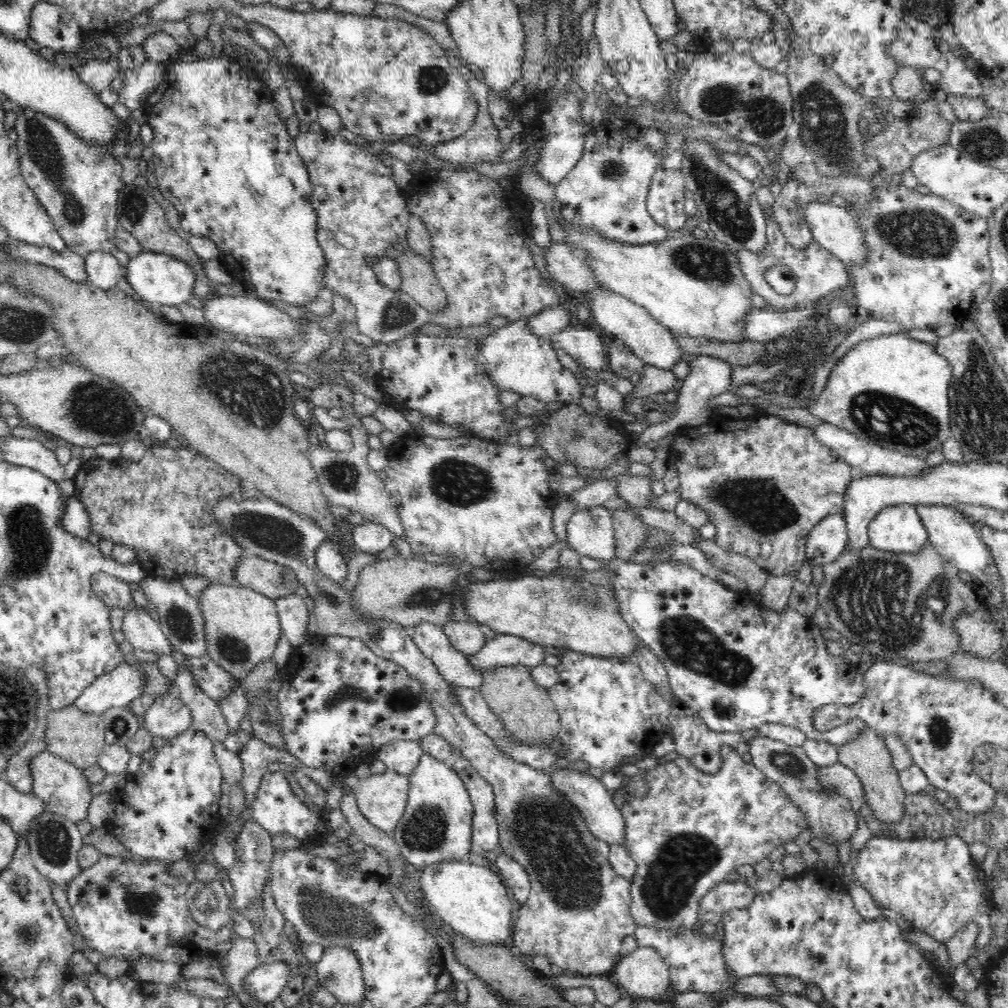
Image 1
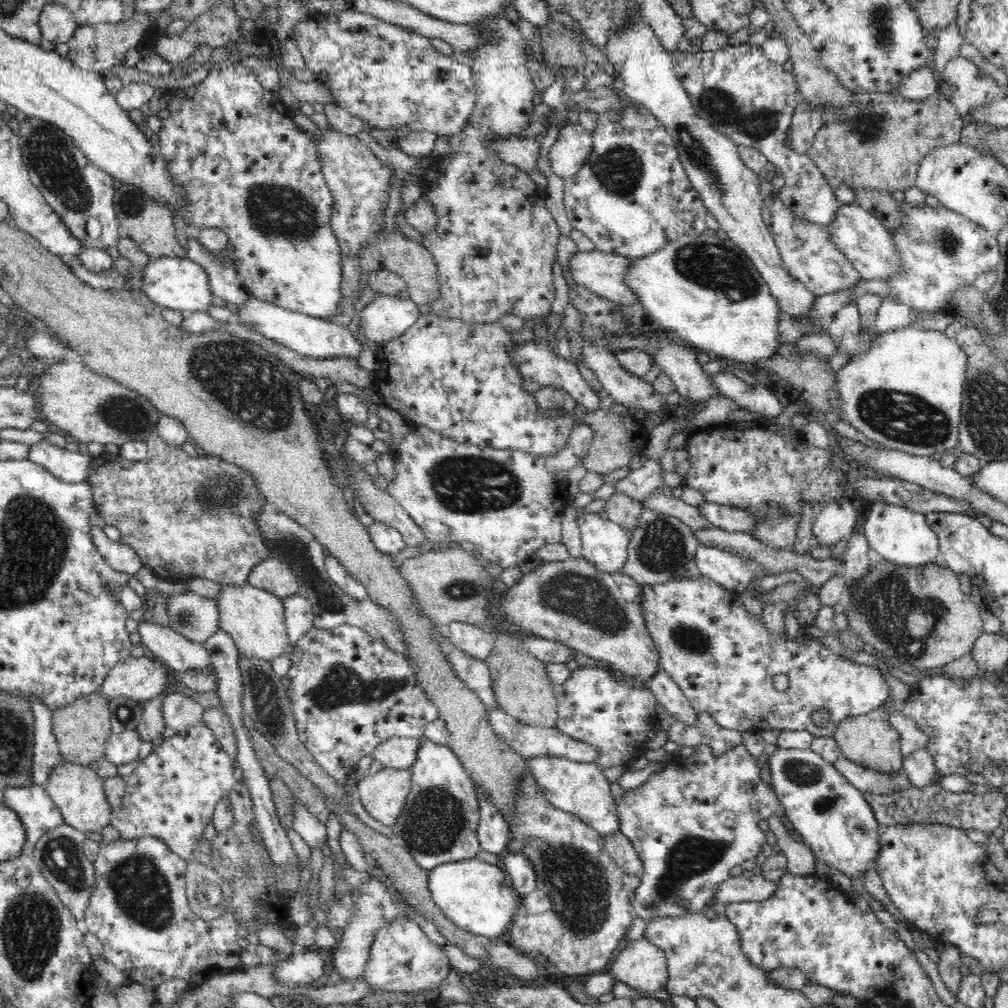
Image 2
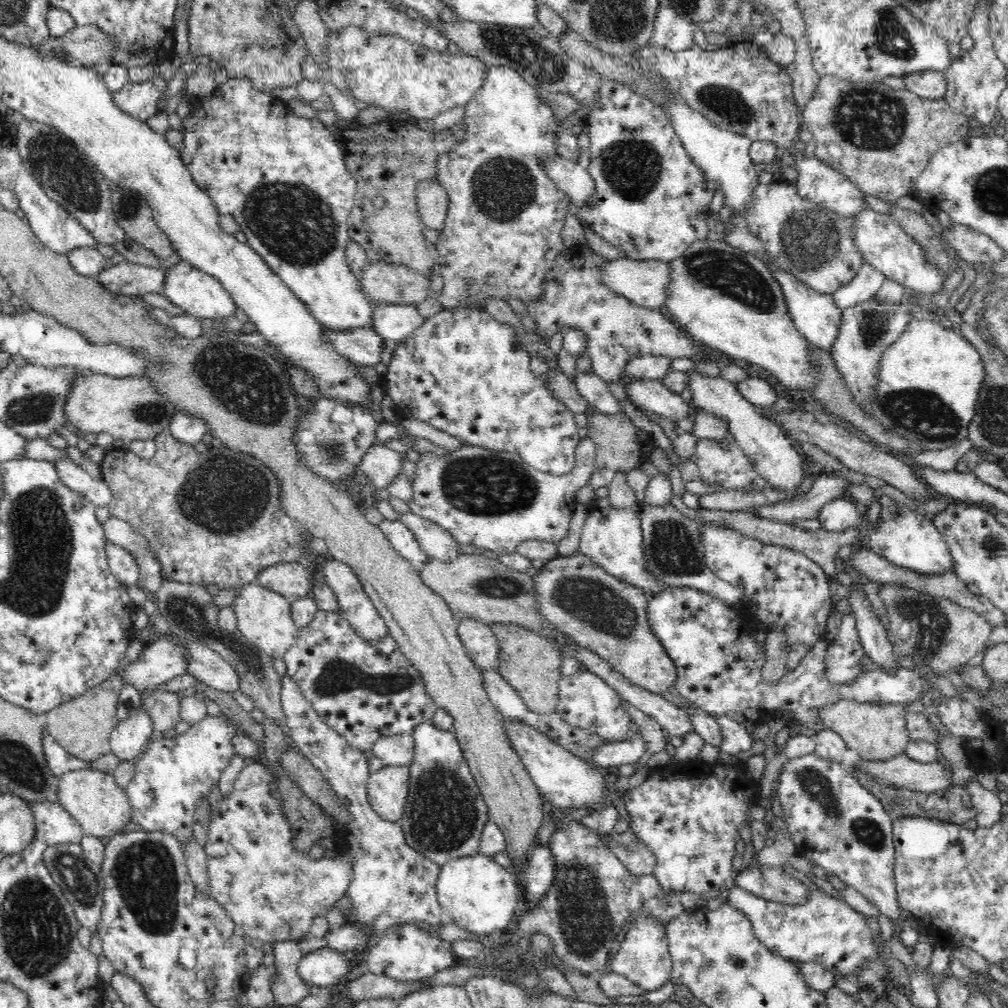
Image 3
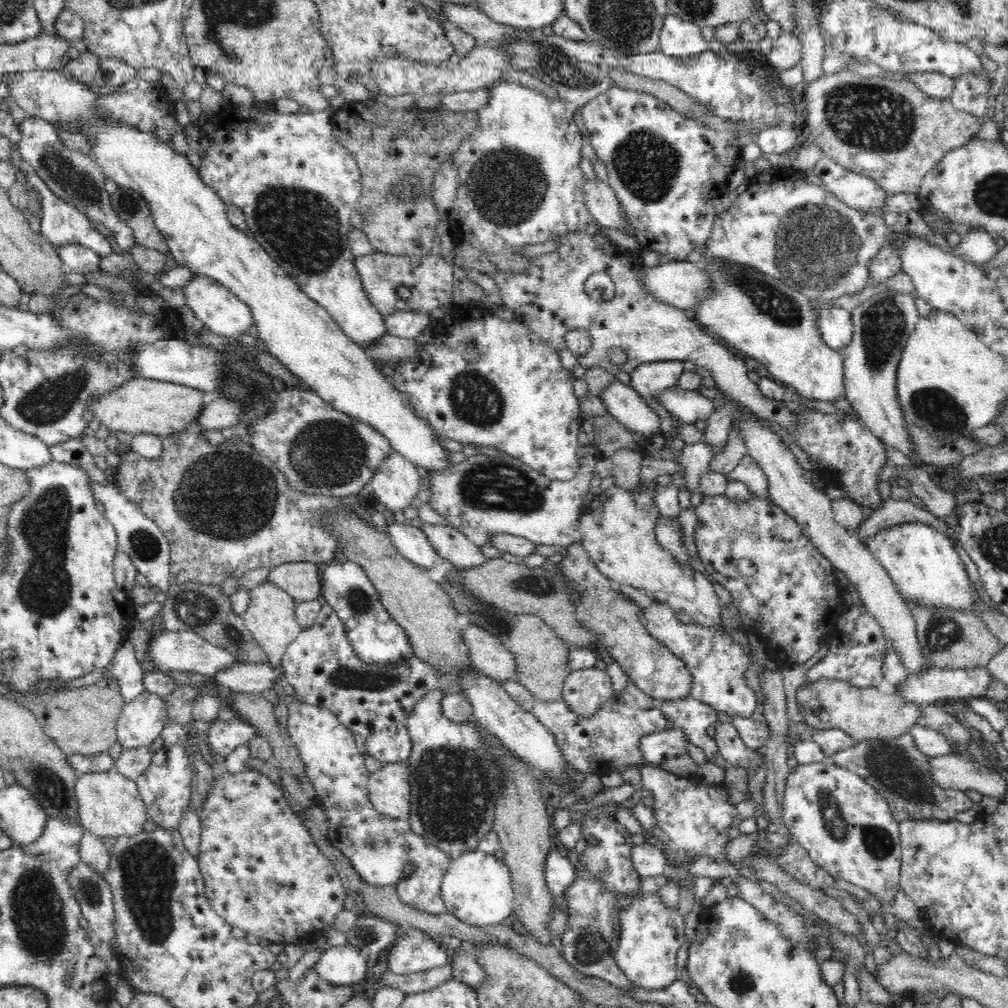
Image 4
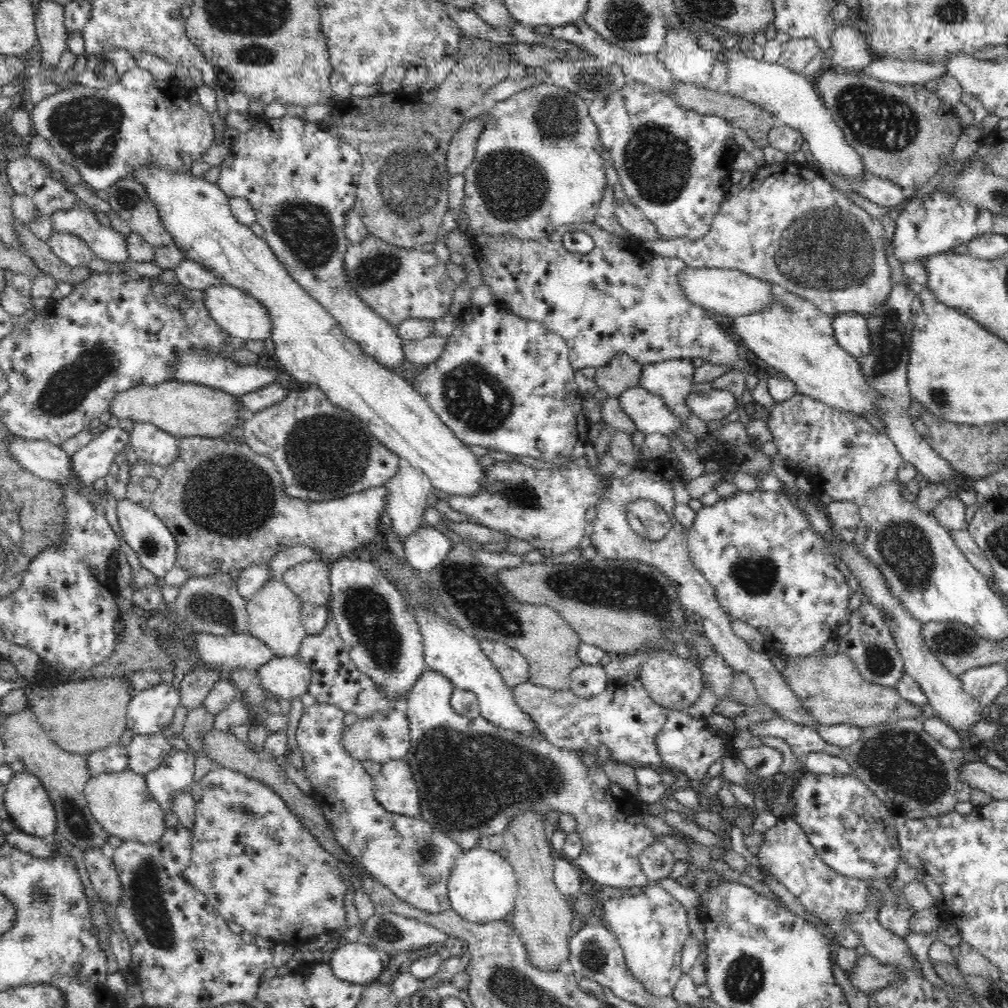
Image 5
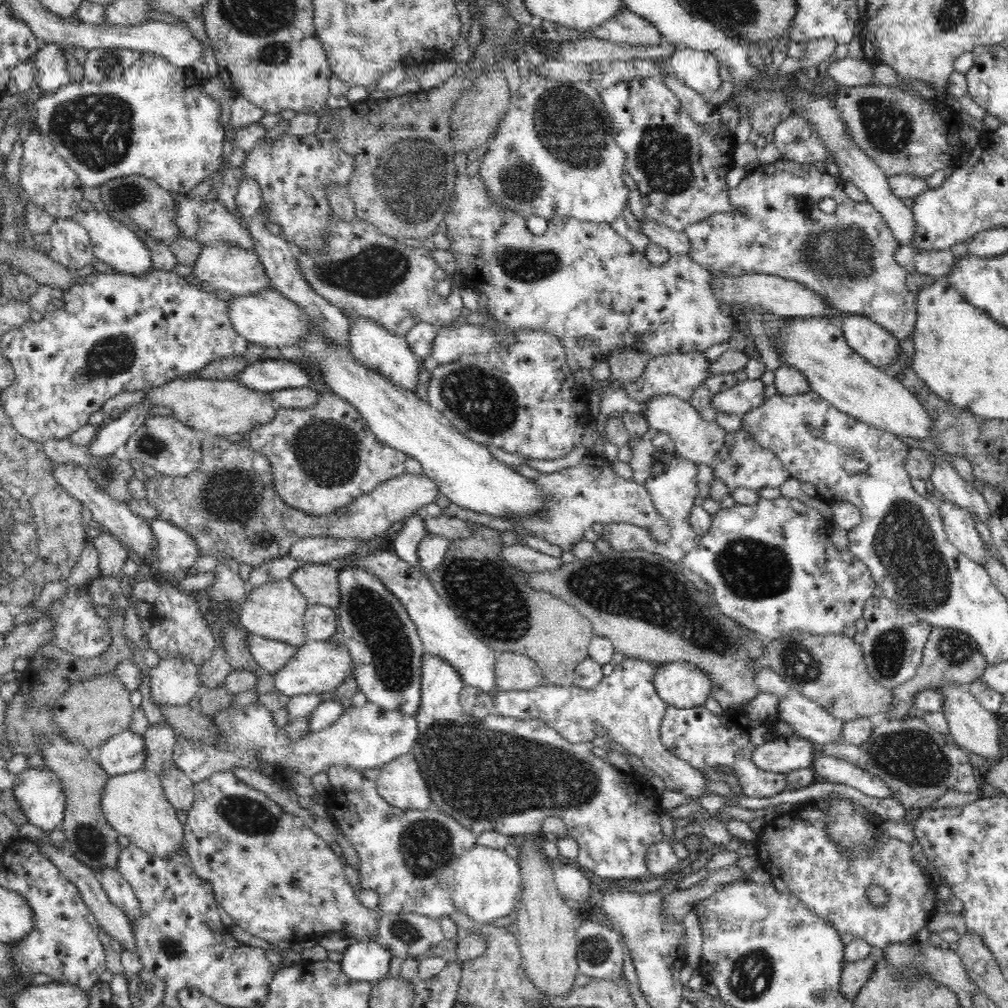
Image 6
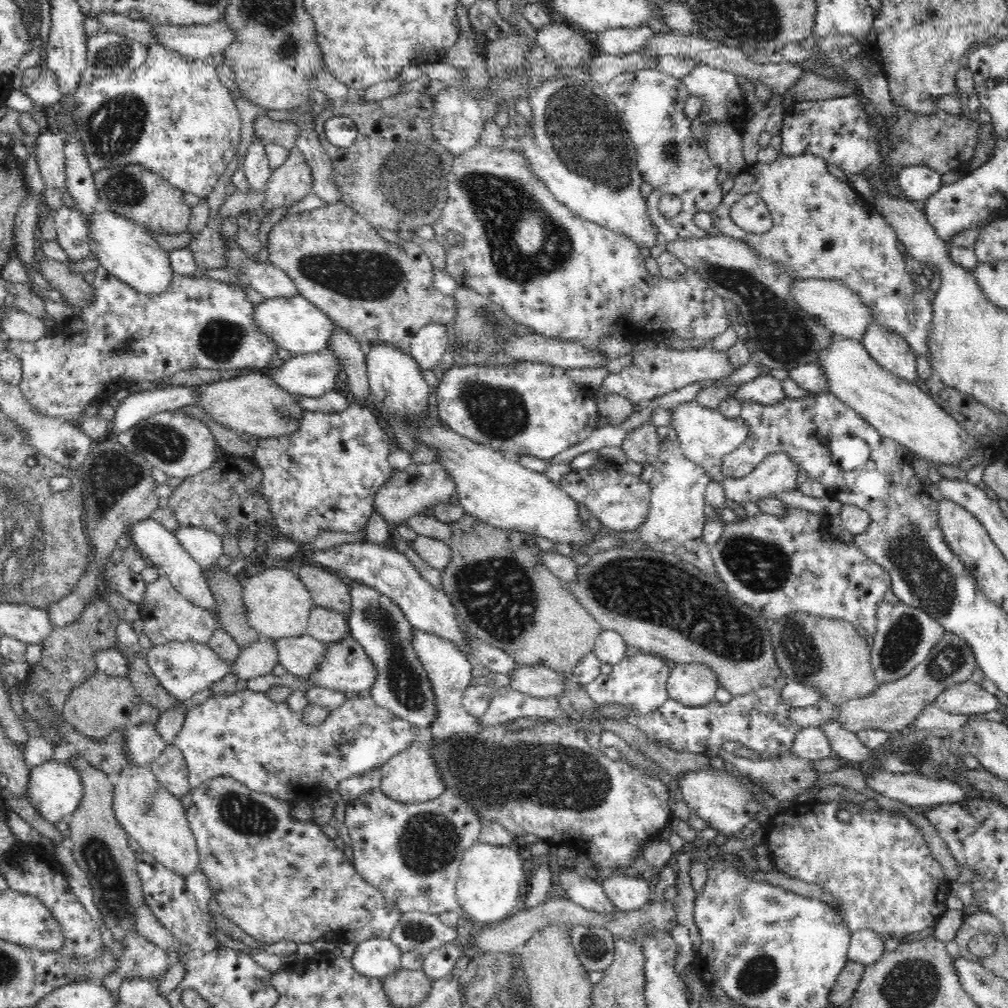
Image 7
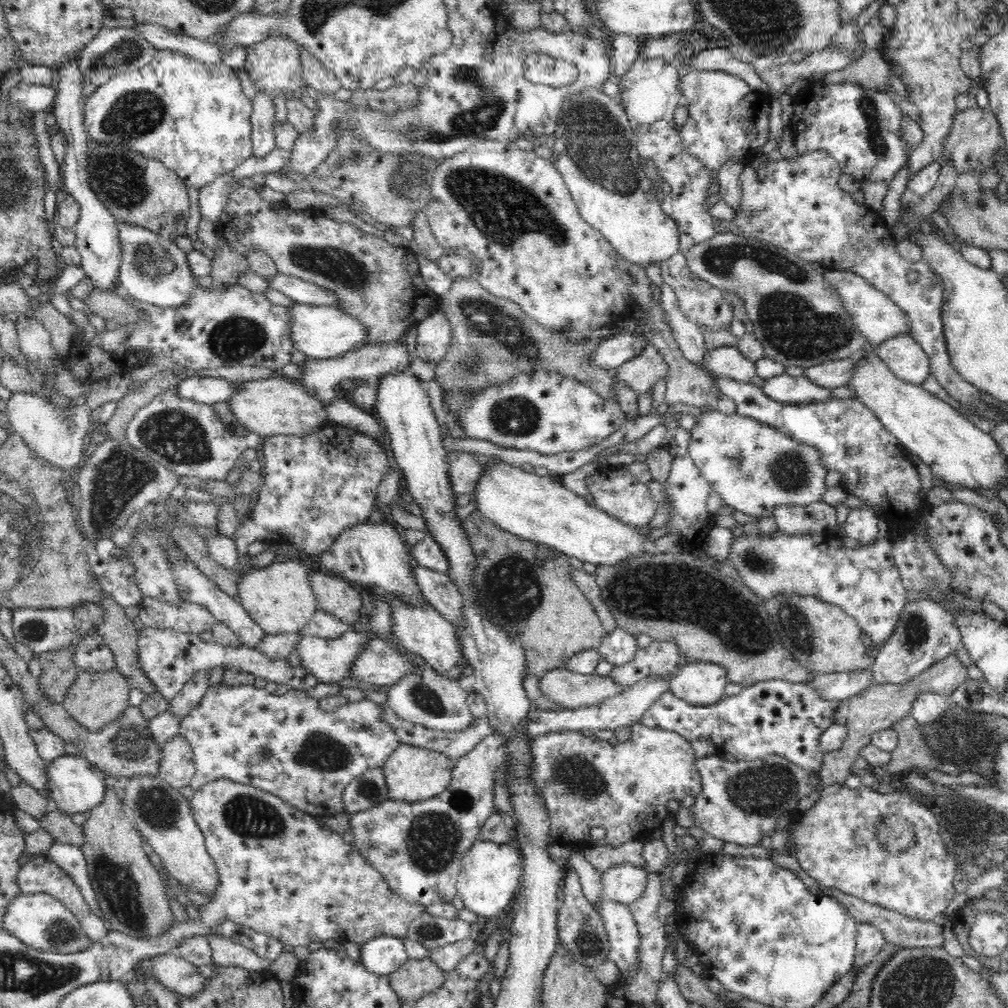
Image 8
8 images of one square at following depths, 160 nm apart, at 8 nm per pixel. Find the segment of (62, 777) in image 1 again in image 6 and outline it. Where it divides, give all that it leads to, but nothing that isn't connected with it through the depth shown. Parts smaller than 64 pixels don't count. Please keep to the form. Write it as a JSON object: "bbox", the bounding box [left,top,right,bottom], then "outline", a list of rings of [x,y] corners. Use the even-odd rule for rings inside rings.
{"bbox":[101,768,184,857],"outline":[[[144,768],[111,776],[103,785],[101,809],[107,823],[120,835],[127,836],[136,847],[158,855],[171,857],[184,846],[184,829],[176,817],[176,809],[166,798],[159,774]]]}

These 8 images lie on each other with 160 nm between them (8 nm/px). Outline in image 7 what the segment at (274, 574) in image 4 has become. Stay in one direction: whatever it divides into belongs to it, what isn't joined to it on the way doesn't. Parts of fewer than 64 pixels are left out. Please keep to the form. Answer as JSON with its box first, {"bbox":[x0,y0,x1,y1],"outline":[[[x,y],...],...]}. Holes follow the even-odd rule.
{"bbox":[296,564,352,616],"outline":[[[302,564],[296,574],[312,596],[315,606],[335,610],[345,616],[350,614],[352,595],[348,581],[311,564]]]}

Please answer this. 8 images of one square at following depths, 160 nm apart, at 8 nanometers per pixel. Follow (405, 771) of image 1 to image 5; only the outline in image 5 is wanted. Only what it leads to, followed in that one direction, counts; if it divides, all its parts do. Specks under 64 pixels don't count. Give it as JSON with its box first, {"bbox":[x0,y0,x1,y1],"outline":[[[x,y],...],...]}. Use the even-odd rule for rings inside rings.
{"bbox":[342,708,411,765],"outline":[[[403,708],[370,719],[351,719],[342,732],[342,745],[360,762],[374,761],[383,765],[388,761],[405,758],[411,745],[409,726],[407,712]]]}

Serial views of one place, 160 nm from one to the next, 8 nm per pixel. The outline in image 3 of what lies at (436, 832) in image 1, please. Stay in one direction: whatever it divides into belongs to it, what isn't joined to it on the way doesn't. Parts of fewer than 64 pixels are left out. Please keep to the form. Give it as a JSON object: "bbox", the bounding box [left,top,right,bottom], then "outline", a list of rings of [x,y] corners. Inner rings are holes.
{"bbox":[400,720,488,865],"outline":[[[431,720],[413,732],[415,754],[409,764],[409,793],[400,823],[406,845],[438,865],[479,853],[488,807],[470,772],[455,733],[438,730]]]}

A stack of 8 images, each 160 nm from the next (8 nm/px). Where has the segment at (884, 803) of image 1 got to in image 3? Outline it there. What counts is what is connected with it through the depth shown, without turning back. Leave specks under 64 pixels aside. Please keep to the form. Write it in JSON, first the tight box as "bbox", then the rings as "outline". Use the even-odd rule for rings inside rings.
{"bbox":[817,701,909,761],"outline":[[[839,701],[838,703],[827,705],[821,711],[821,720],[824,723],[824,728],[817,728],[818,731],[822,729],[830,729],[838,733],[852,750],[856,750],[862,759],[867,761],[887,761],[898,754],[905,752],[909,741],[909,734],[907,733],[906,722],[906,708],[896,703],[856,703],[856,701]]]}

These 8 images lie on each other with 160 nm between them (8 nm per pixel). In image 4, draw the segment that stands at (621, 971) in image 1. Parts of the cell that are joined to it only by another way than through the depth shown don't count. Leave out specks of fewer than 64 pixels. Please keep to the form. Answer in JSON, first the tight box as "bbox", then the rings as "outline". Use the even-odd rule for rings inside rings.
{"bbox":[615,894,684,990],"outline":[[[644,894],[618,914],[621,926],[615,961],[618,968],[637,987],[662,990],[676,981],[676,952],[684,944],[684,916],[678,907],[668,909],[657,894]]]}

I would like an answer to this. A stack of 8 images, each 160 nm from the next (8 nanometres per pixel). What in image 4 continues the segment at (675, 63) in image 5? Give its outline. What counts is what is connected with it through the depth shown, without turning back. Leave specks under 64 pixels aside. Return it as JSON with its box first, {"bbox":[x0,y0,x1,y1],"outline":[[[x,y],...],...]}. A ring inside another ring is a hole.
{"bbox":[659,13,709,60],"outline":[[[668,13],[659,34],[659,50],[666,55],[688,60],[708,50],[709,45],[702,37],[702,29],[675,14]]]}

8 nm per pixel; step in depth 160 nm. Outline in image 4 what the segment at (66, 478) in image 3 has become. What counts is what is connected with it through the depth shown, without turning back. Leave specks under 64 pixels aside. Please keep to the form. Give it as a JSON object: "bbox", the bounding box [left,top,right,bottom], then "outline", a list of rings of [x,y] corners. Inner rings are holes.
{"bbox":[91,482,170,592],"outline":[[[91,482],[91,489],[97,502],[105,506],[103,515],[114,527],[118,539],[118,547],[122,549],[136,566],[137,572],[144,575],[155,591],[167,592],[170,581],[170,547],[164,533],[151,518],[141,513],[141,510],[130,502],[118,487],[110,483]]]}

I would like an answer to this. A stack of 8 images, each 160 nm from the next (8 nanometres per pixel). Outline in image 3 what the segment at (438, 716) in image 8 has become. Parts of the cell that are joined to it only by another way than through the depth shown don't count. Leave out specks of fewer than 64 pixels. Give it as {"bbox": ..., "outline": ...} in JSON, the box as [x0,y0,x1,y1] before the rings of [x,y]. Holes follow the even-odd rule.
{"bbox":[323,558,390,643],"outline":[[[332,558],[323,560],[323,574],[338,600],[342,618],[368,643],[390,636],[386,623],[380,617],[372,600],[366,595],[362,583],[348,565]]]}

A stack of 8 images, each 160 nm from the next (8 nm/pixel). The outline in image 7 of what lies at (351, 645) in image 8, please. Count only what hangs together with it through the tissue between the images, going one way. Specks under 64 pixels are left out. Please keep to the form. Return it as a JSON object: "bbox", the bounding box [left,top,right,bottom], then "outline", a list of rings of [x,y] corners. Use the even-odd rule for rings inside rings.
{"bbox":[274,635,327,677],"outline":[[[309,635],[274,639],[278,664],[298,677],[309,677],[316,670],[327,653],[327,646]]]}

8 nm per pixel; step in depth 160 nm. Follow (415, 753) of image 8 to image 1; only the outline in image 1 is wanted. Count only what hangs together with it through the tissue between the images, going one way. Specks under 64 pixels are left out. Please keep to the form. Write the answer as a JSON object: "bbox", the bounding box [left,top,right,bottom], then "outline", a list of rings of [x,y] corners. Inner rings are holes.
{"bbox":[354,770,409,834],"outline":[[[388,770],[382,774],[360,779],[359,786],[354,790],[360,812],[376,828],[391,834],[404,814],[409,797],[409,786],[409,776]]]}

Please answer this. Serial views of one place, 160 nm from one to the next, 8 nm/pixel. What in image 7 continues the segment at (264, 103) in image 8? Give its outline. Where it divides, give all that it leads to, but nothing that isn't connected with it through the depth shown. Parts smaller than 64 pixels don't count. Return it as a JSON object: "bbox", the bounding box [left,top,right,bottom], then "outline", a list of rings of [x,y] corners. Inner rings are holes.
{"bbox":[243,139,270,192],"outline":[[[254,139],[248,147],[244,158],[243,172],[246,174],[246,180],[250,192],[260,192],[267,187],[268,179],[270,178],[270,162],[267,159],[265,152],[266,143],[260,139]]]}

